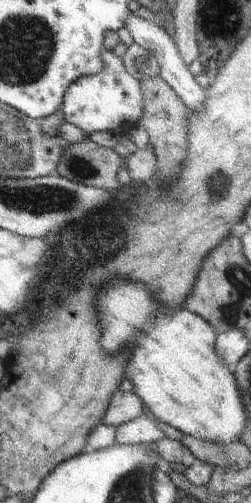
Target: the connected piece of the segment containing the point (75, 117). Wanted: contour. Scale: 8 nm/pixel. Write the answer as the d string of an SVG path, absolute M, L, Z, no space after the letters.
M116 54L110 56L110 66L104 66L97 75L86 75L71 82L66 89L59 108L66 123L81 128L86 136L92 132L110 132L113 134L127 134L141 118L144 110L144 97L141 85L126 70L123 60Z

